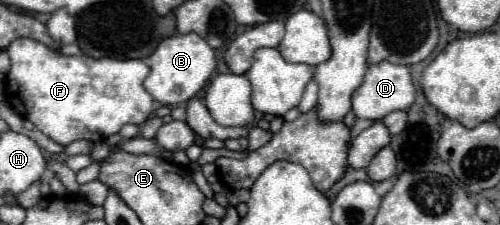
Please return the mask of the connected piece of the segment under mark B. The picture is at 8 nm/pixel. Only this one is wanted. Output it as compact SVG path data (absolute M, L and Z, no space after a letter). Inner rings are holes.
M176 34L176 36L164 38L158 44L154 54L148 58L148 64L150 64L150 74L144 80L144 88L160 104L178 106L194 98L204 88L204 84L208 82L208 78L216 68L216 58L214 58L214 50L198 34L184 34L184 36Z

